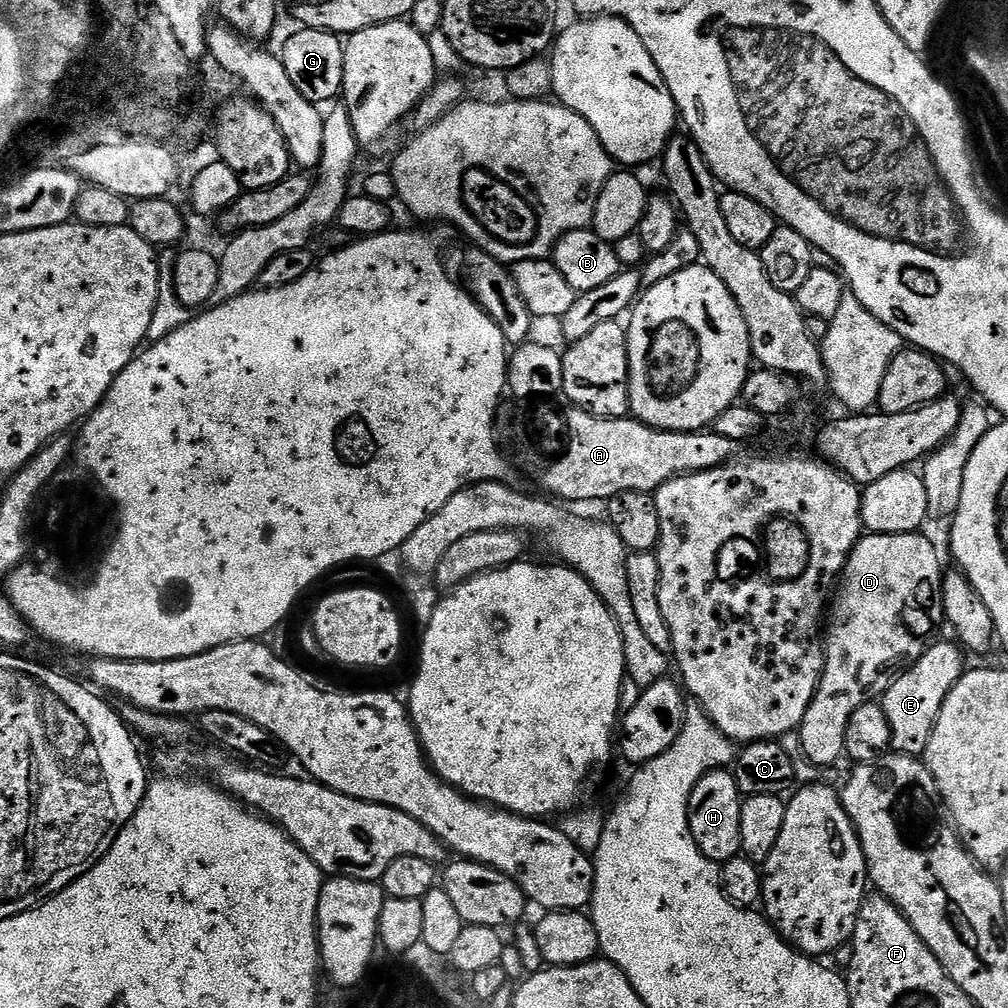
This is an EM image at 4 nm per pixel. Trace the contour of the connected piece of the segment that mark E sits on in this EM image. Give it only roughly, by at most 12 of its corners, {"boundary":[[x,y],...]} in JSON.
{"boundary":[[929,643],[884,692],[893,753],[923,757],[942,702],[966,671]]}

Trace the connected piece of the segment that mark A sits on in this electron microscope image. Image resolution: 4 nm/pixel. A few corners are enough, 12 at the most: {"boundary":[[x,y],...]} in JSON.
{"boundary":[[568,414],[564,502],[654,494],[721,468],[737,441],[635,418]]}

